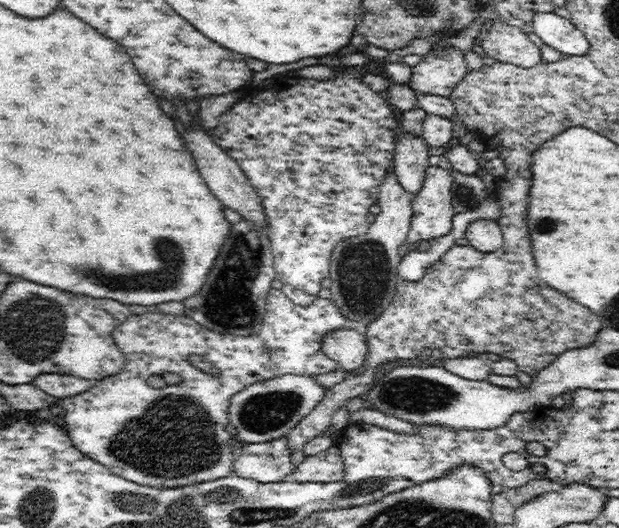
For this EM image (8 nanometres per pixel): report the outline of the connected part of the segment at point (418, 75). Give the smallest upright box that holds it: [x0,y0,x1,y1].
[407,46,467,98]

